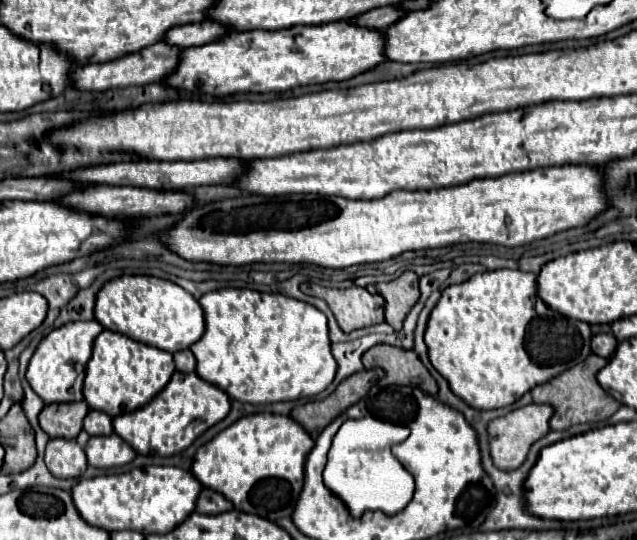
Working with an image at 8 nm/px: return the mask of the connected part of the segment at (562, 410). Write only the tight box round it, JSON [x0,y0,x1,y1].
[530,355,620,431]

